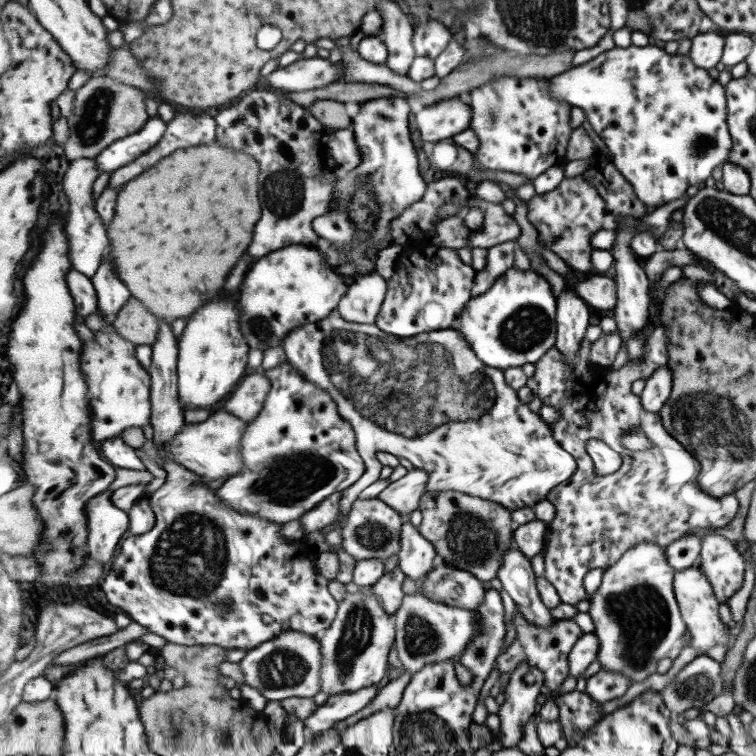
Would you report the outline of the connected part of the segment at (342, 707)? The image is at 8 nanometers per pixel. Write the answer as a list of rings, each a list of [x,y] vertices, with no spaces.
[[[377,683],[353,692],[330,696],[323,706],[304,720],[307,738],[330,730],[339,720],[345,720],[347,716],[353,716],[353,714],[361,712],[363,708],[367,708],[377,698],[379,690],[380,683]]]

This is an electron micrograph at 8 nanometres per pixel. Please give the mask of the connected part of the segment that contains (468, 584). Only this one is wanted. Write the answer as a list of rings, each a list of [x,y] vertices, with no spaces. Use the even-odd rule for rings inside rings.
[[[439,555],[435,570],[420,580],[418,588],[427,592],[432,600],[467,610],[478,609],[488,591],[483,588],[483,581],[474,574],[447,564]]]

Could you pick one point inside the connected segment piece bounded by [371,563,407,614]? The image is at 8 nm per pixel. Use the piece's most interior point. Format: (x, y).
(389, 588)

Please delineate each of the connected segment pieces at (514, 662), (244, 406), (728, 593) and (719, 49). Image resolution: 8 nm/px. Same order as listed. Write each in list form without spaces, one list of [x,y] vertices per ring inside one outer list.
[[[516,605],[516,612],[513,618],[513,625],[515,626],[516,637],[514,641],[503,651],[497,659],[496,666],[501,673],[509,673],[510,676],[516,671],[516,668],[522,662],[528,662],[531,666],[536,666],[543,671],[544,682],[549,691],[559,690],[563,686],[563,682],[572,674],[570,669],[570,654],[572,654],[573,647],[576,646],[578,640],[583,637],[583,630],[579,624],[575,624],[573,620],[559,620],[549,628],[539,628],[533,626],[526,616],[518,609]]]
[[[264,373],[247,375],[237,388],[225,397],[223,410],[233,413],[241,420],[252,421],[262,411],[271,381]]]
[[[704,534],[698,566],[708,576],[720,602],[727,602],[741,590],[746,559],[745,551],[725,536]]]
[[[714,31],[695,36],[689,56],[699,68],[720,68],[725,51],[725,33]]]

